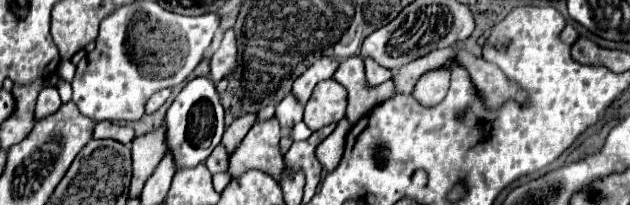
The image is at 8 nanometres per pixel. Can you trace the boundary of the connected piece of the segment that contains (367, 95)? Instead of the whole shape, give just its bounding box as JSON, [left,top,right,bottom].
[334,56,394,124]

